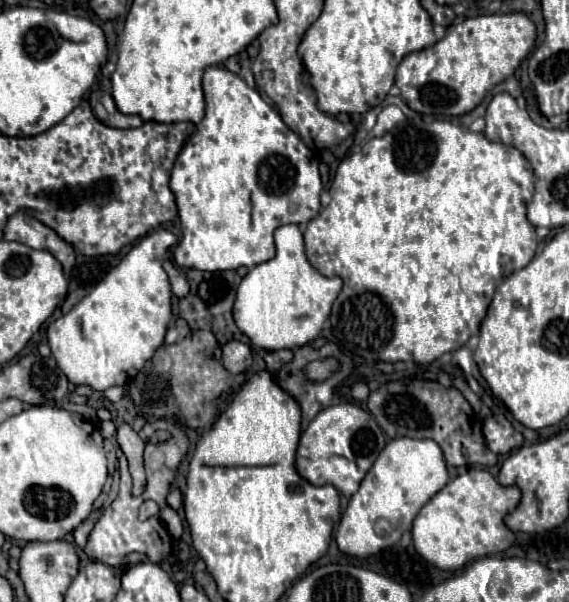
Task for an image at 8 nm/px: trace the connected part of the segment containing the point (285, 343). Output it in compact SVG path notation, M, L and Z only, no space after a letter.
M282 225L274 233L276 257L252 267L238 285L234 301L236 327L252 345L278 351L310 343L330 315L332 303L342 289L340 277L320 275L306 259L304 239L298 225Z

